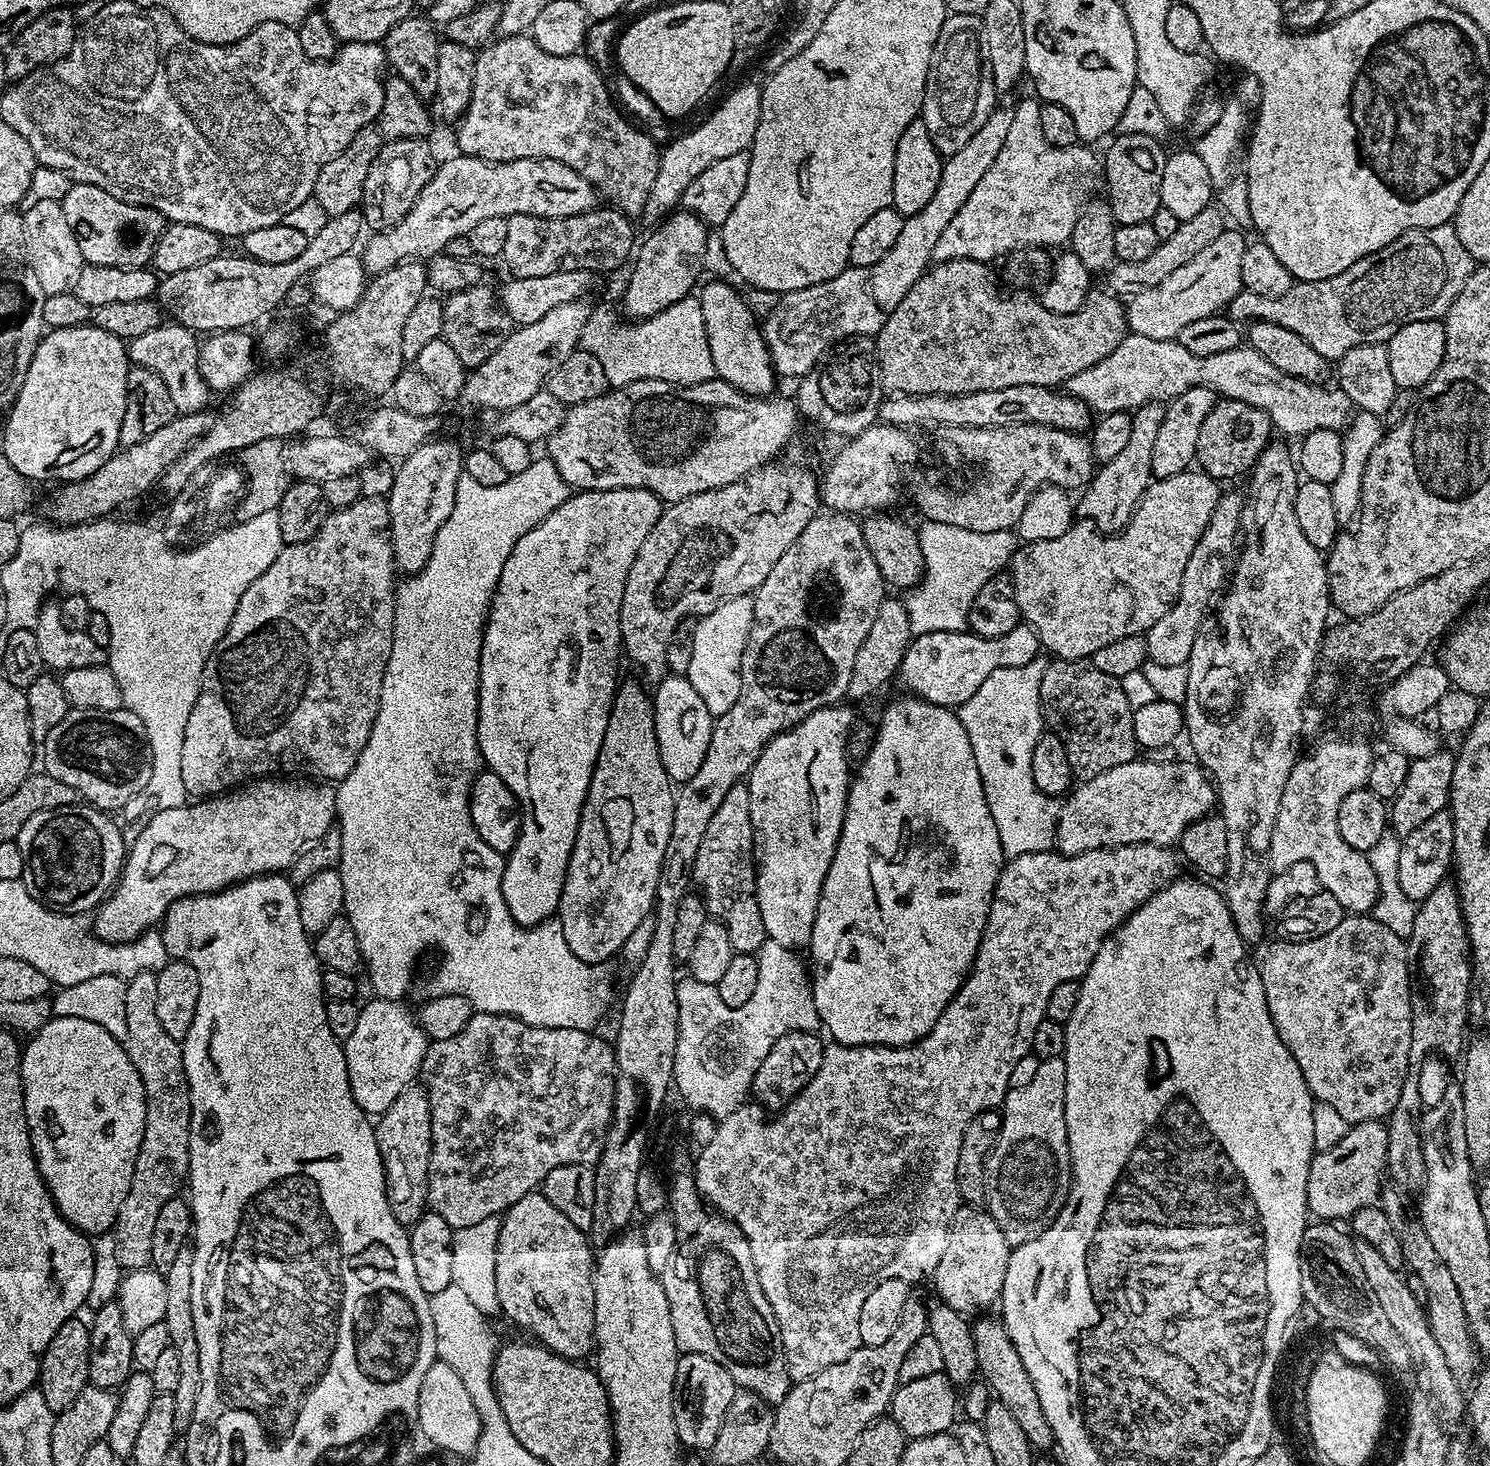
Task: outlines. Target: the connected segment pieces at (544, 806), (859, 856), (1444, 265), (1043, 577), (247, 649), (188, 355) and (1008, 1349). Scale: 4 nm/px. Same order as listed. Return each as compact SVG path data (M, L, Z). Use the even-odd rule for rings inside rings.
M611 488L605 492L584 490L569 497L558 510L554 510L534 530L522 534L510 550L510 558L506 558L506 566L502 566L502 574L496 583L496 591L492 593L484 625L484 637L480 647L480 705L478 706L478 726L476 737L483 763L487 771L498 774L506 786L514 794L520 806L520 833L512 851L507 853L502 874L502 898L510 910L513 919L520 927L529 929L540 925L557 915L562 886L566 878L566 870L570 862L570 854L574 846L574 838L578 834L580 811L590 786L590 778L594 774L596 759L602 746L604 727L608 721L608 712L612 709L612 697L618 687L616 680L616 663L622 660L620 643L620 607L622 594L626 590L626 578L630 574L633 558L638 554L642 542L646 542L646 534L654 530L654 522L658 522L662 511L662 502L653 492L645 488Z
M919 698L907 699L902 701L901 704L892 705L885 712L884 717L880 720L880 733L877 734L876 741L873 742L872 749L868 752L868 757L861 762L860 769L855 769L852 783L849 785L848 806L844 815L840 837L838 838L838 846L834 850L834 858L830 862L830 870L826 870L826 882L824 883L822 894L818 898L818 914L814 918L814 926L812 927L812 943L810 945L810 953L812 952L812 964L810 960L812 996L816 1000L816 1009L820 1015L823 1031L828 1031L835 1043L844 1044L847 1048L861 1048L867 1044L873 1046L887 1045L889 1048L905 1048L908 1044L915 1044L916 1041L923 1039L931 1031L933 1026L938 1022L940 1015L946 1010L946 1006L955 998L958 990L964 985L964 977L972 969L972 963L976 958L976 951L984 937L984 927L988 924L992 896L996 893L996 883L1006 863L1002 844L998 838L998 826L994 826L994 814L990 814L990 806L986 802L986 790L982 786L982 774L978 774L978 762L974 762L974 750L970 746L970 738L962 726L959 715L951 708L937 708L936 705L928 703L927 700Z
M1451 223L1433 228L1409 226L1406 234L1390 242L1390 246L1382 246L1382 250L1354 262L1354 266L1342 270L1342 274L1334 274L1334 278L1297 281L1278 298L1266 298L1241 289L1229 304L1228 315L1239 324L1257 319L1283 326L1304 338L1324 359L1338 362L1346 350L1363 344L1383 344L1410 322L1440 320L1454 298L1458 298L1462 286L1466 286L1473 267L1472 255L1462 246L1462 238L1458 238Z
M1202 470L1179 472L1170 478L1156 480L1149 484L1144 492L1144 497L1142 497L1139 506L1136 508L1136 513L1132 515L1131 523L1121 534L1110 534L1104 537L1099 531L1094 530L1091 523L1078 522L1061 537L1033 543L1031 546L1024 548L1026 549L1025 552L1023 550L1013 552L1010 561L1010 569L1012 568L1010 583L1016 595L1016 605L1020 608L1021 617L1038 634L1041 649L1048 651L1049 648L1053 652L1051 653L1053 657L1062 660L1083 660L1090 658L1098 650L1102 650L1102 646L1106 646L1110 642L1118 642L1118 638L1130 638L1131 636L1147 634L1151 627L1170 610L1172 604L1175 604L1179 598L1183 570L1186 569L1186 562L1193 554L1196 544L1202 538L1203 531L1206 530L1207 523L1210 522L1211 515L1214 514L1215 507L1219 504L1222 495L1222 489L1220 488L1221 485L1217 480L1213 476L1205 474Z
M361 498L348 508L329 511L314 539L281 547L278 558L274 558L268 569L252 583L250 590L242 594L226 634L218 646L214 646L202 670L200 693L194 702L194 710L190 710L190 718L186 718L186 734L182 738L182 786L186 786L189 797L211 798L221 792L224 784L232 784L232 780L240 780L240 776L248 776L248 772L264 772L267 768L308 768L308 772L320 772L320 776L340 776L340 772L354 770L358 754L362 754L370 738L377 713L380 675L384 672L391 630L396 620L392 592L389 591L395 560L392 534L388 531L388 506L383 499Z
M164 322L159 327L149 327L146 334L130 341L127 349L128 359L135 367L153 372L166 384L166 390L170 390L170 398L174 398L177 413L199 412L207 405L204 403L210 397L210 389L201 378L198 366L198 340L188 329L174 322Z
M995 1315L984 1316L981 1320L972 1320L972 1338L974 1340L974 1354L978 1358L978 1372L993 1388L995 1399L1000 1400L1014 1414L1018 1426L1022 1426L1022 1434L1026 1434L1029 1443L1036 1443L1042 1448L1052 1448L1054 1441L1050 1424L1042 1414L1042 1406L1038 1402L1038 1392L1034 1390L1034 1382L1030 1382L1030 1374L1026 1374L1026 1366L1022 1366L1022 1358L1018 1358L1018 1350L1004 1329L1003 1319Z

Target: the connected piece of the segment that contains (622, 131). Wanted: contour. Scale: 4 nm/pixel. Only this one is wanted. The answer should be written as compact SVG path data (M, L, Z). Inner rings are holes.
M531 35L509 36L499 41L497 48L489 47L489 52L481 51L476 58L476 69L474 70L474 90L470 94L468 108L464 115L458 121L460 129L456 132L456 144L461 153L465 156L471 156L474 160L482 160L493 166L497 164L509 164L515 160L541 160L550 158L570 166L578 174L582 174L588 181L596 185L601 193L604 192L613 200L615 207L619 211L627 214L629 217L636 218L641 215L646 206L646 200L650 198L650 186L654 186L654 177L658 175L658 166L660 165L661 149L656 148L656 144L644 132L639 132L618 109L612 105L612 100L608 97L608 88L604 85L605 77L588 60L584 54L574 56L551 56L539 48L531 38Z

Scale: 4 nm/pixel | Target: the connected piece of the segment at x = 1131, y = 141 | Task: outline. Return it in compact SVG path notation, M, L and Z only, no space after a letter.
M1146 134L1117 135L1112 142L1108 153L1102 156L1104 183L1108 192L1107 207L1111 217L1117 225L1149 223L1161 207L1163 168L1169 153L1157 137Z

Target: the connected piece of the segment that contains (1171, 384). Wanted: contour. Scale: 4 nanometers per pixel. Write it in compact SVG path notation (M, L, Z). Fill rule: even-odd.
M1135 334L1125 336L1124 341L1110 355L1102 358L1102 362L1090 366L1090 370L1082 370L1082 374L1074 374L1074 378L1068 380L1066 392L1069 397L1083 401L1093 413L1107 414L1135 410L1143 404L1168 402L1172 397L1180 396L1186 390L1201 386L1212 387L1213 391L1221 397L1241 400L1266 410L1272 419L1273 429L1285 428L1290 435L1296 436L1295 438L1309 436L1314 430L1332 430L1340 434L1354 420L1354 415L1352 416L1354 405L1346 393L1339 390L1330 392L1329 387L1308 384L1288 373L1283 373L1252 347L1241 346L1234 350L1226 350L1226 354L1195 356L1176 340L1155 340L1154 338L1142 338Z

